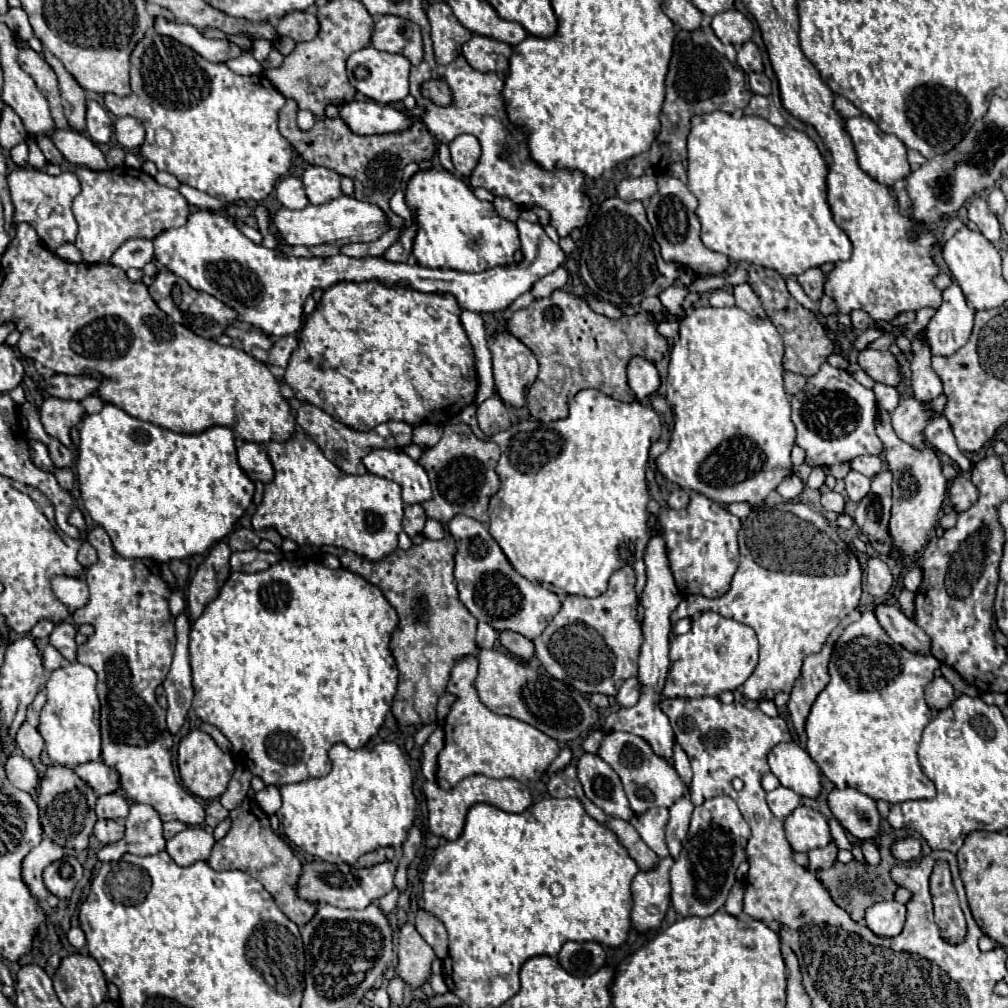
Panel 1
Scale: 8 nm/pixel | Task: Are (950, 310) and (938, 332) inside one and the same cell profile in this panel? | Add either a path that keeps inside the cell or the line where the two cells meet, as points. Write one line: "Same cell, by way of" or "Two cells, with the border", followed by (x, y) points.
Same cell, by way of (945, 322)

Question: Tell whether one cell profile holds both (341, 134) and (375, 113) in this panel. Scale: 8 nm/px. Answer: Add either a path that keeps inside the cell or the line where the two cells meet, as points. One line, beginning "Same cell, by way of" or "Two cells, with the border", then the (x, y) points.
Two cells, with the border (338, 116), (343, 118), (343, 121), (347, 123), (353, 133), (366, 136), (402, 133), (412, 128), (414, 121)

